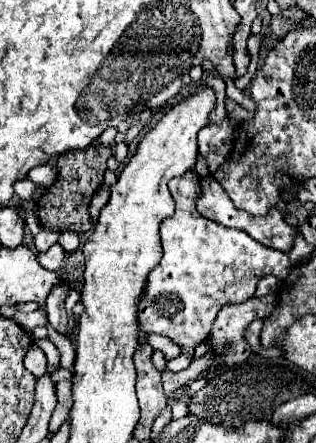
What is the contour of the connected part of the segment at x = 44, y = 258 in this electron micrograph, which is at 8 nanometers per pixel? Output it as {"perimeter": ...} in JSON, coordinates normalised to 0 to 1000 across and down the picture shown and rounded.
{"perimeter":[[[171,551],[146,569],[127,569],[114,582],[120,582],[120,596],[133,605],[152,605],[152,609],[184,614],[190,600],[196,600],[196,587],[203,587],[203,564],[196,564],[190,551]]]}

